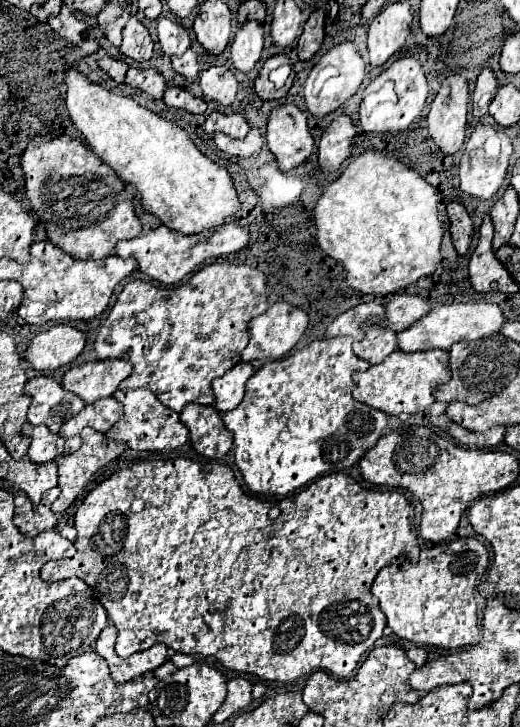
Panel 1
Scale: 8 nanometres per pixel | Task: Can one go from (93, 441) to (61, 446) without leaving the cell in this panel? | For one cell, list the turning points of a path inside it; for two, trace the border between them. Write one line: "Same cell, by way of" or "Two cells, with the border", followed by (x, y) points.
Two cells, with the border (55, 461), (57, 456), (73, 454), (73, 452), (77, 452), (81, 448), (81, 442), (83, 441), (80, 435)

